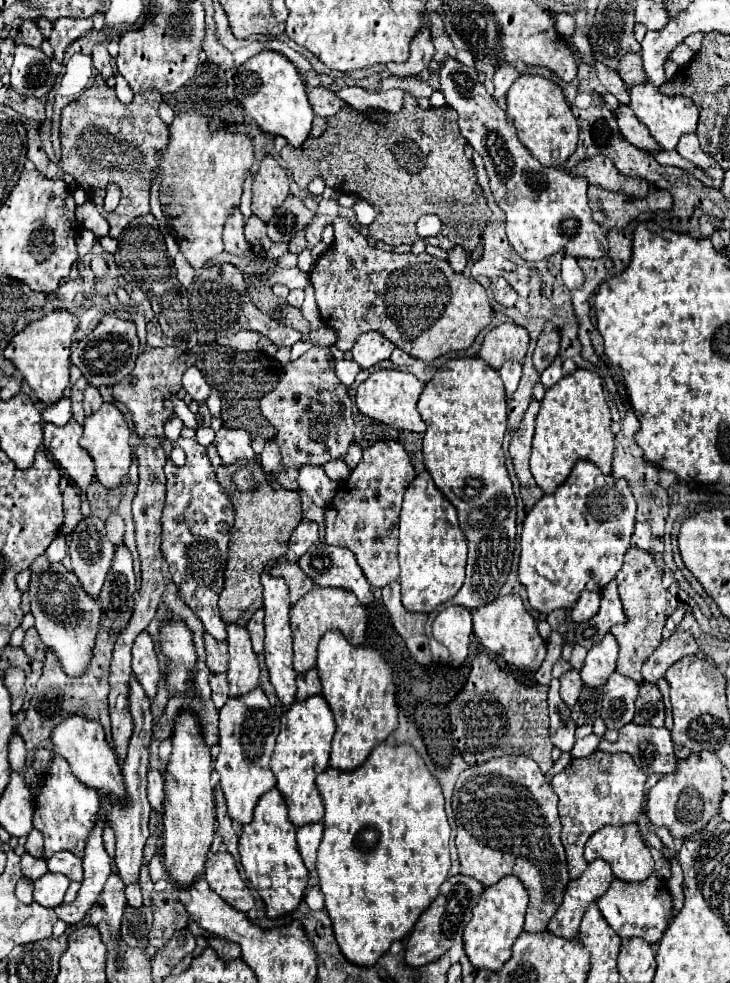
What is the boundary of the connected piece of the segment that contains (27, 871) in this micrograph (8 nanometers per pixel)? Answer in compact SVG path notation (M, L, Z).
M28 852L22 856L22 872L32 881L37 880L47 871L47 861L44 858L34 858Z

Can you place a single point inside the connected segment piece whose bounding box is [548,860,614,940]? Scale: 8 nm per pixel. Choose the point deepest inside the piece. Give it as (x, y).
(579, 893)

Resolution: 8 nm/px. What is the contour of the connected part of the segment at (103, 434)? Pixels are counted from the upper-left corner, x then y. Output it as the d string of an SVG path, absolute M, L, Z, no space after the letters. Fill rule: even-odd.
M104 402L98 412L86 416L84 420L84 436L80 438L80 446L88 450L96 464L96 478L106 488L116 488L122 484L128 468L132 464L132 446L130 446L130 430L124 420L124 414L116 408L114 402Z

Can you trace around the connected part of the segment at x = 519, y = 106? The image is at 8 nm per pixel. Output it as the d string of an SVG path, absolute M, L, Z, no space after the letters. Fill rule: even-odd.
M520 76L508 90L508 122L516 128L520 142L544 166L562 166L578 144L576 118L558 84L542 76Z

